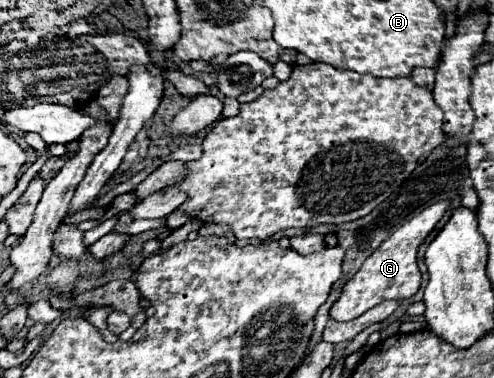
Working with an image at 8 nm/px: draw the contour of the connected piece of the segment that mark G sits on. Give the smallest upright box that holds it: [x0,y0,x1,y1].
[331,200,449,322]

